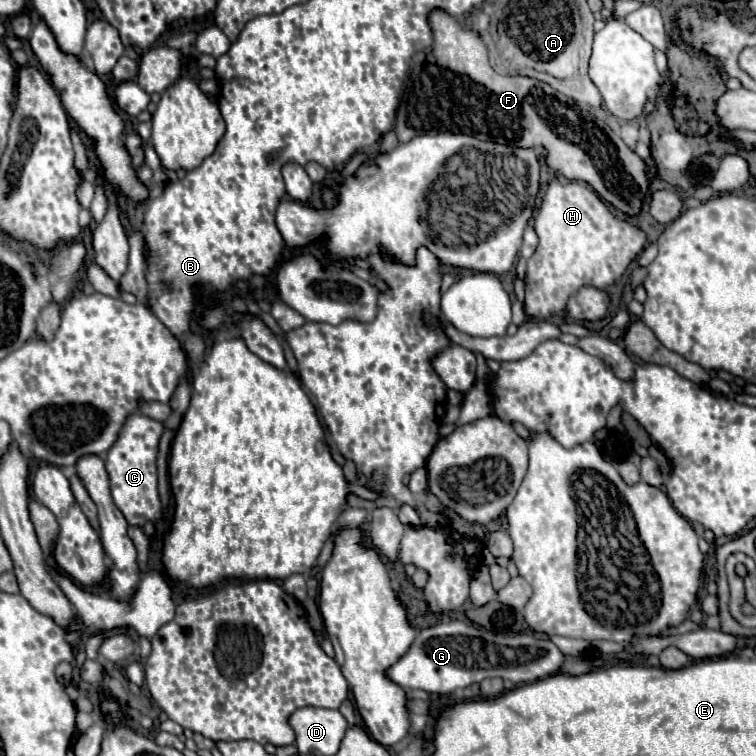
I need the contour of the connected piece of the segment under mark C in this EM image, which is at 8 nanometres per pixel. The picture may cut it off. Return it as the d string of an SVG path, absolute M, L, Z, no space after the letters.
M132 414L132 418L128 418L128 422L124 424L124 430L120 432L120 438L106 454L106 472L110 474L112 500L130 526L142 528L146 522L156 522L160 518L156 458L162 434L164 434L162 422L142 414Z

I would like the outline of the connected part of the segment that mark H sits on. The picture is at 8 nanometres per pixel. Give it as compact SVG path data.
M550 180L534 218L534 230L540 242L528 260L524 310L538 320L562 314L568 296L580 286L604 290L614 284L646 244L646 234L628 222L614 218L608 206L584 182Z

